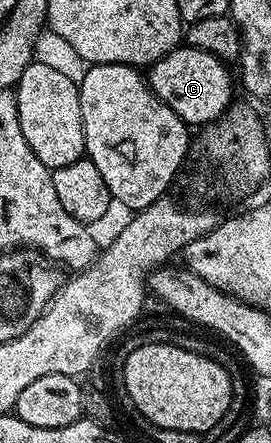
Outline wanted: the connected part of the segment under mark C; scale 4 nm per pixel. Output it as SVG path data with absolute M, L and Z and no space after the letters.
M180 46L169 54L165 54L165 58L161 58L155 64L150 65L146 69L145 79L147 85L153 90L153 94L157 94L157 98L161 98L161 102L165 102L165 106L174 110L186 124L189 126L195 126L195 124L206 126L215 123L228 108L232 107L231 76L233 80L233 72L232 69L230 72L227 68L230 67L218 56L190 46Z

